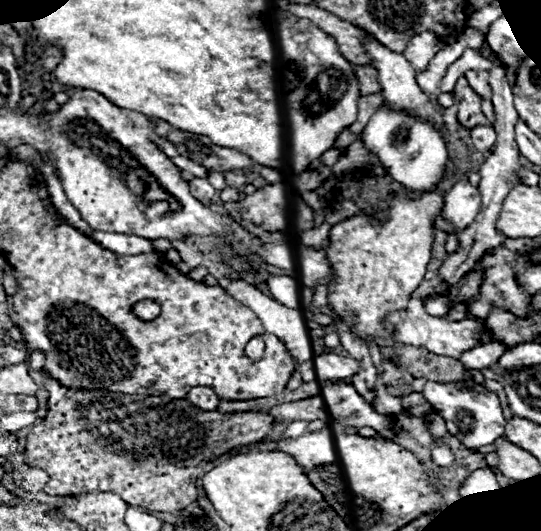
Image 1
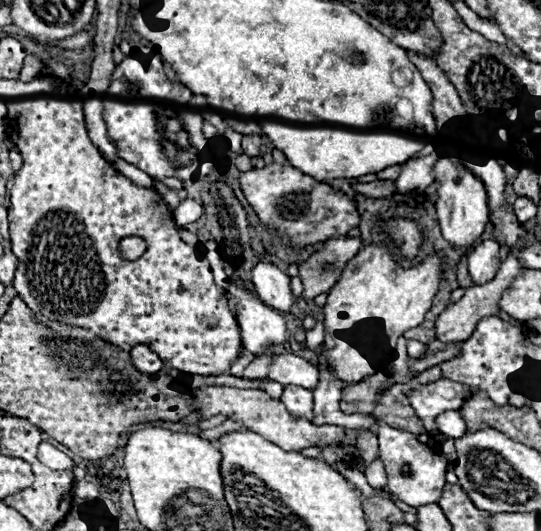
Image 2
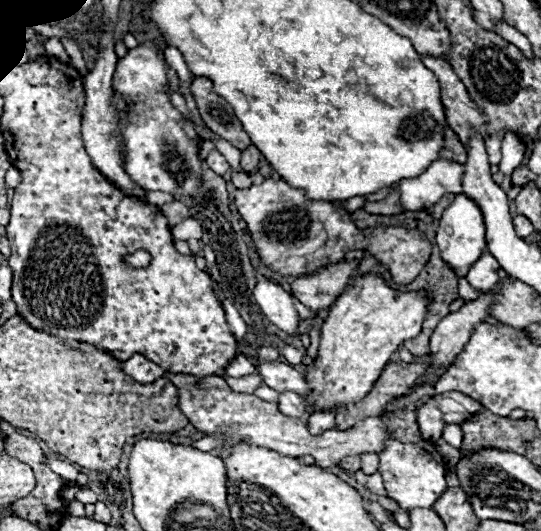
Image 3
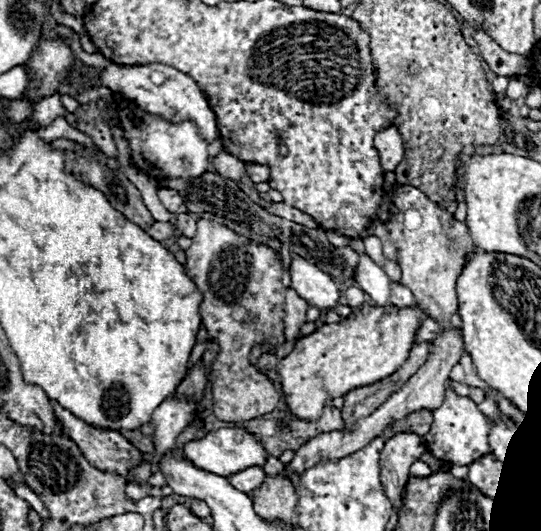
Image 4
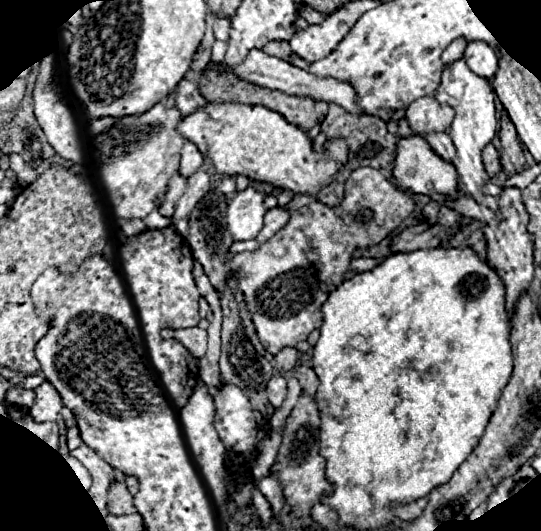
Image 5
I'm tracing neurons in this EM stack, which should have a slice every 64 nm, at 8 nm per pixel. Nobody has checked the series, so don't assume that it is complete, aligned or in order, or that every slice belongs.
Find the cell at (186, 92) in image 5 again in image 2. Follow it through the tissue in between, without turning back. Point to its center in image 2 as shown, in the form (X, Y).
(327, 395)

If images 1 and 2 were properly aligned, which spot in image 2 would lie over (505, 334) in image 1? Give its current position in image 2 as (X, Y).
(475, 406)

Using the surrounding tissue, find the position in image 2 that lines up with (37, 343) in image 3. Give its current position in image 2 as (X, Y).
(38, 337)

